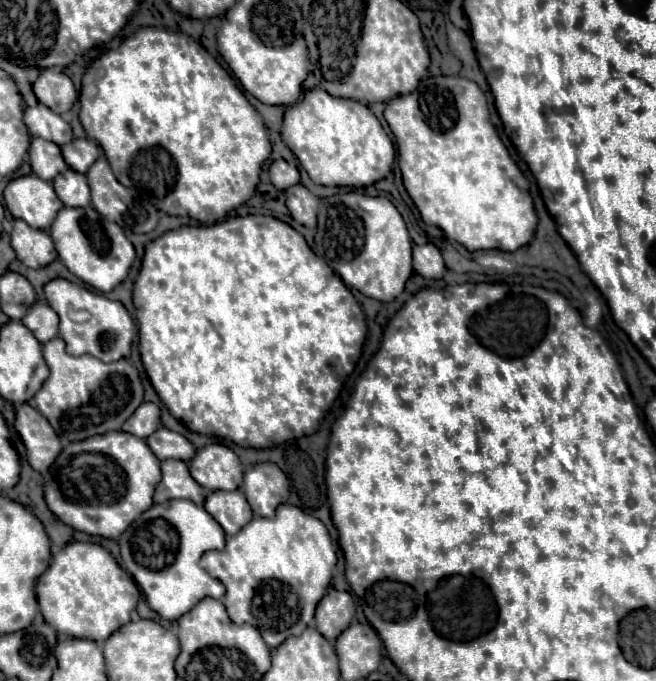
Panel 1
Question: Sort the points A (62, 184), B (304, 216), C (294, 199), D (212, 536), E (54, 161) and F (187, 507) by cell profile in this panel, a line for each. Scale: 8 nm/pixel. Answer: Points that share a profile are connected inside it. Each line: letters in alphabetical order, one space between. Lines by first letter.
A
B C
D F
E

